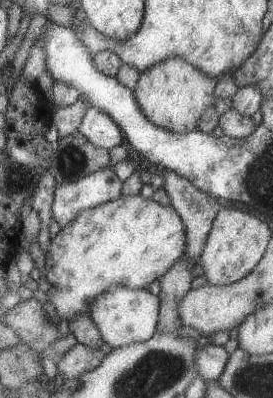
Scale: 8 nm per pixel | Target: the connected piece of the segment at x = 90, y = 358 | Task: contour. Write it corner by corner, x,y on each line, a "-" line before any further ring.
77,342
61,358
55,360
56,369
63,376
63,381
75,379
85,371
92,370
102,363
111,349
108,343
102,342
98,348
85,347

